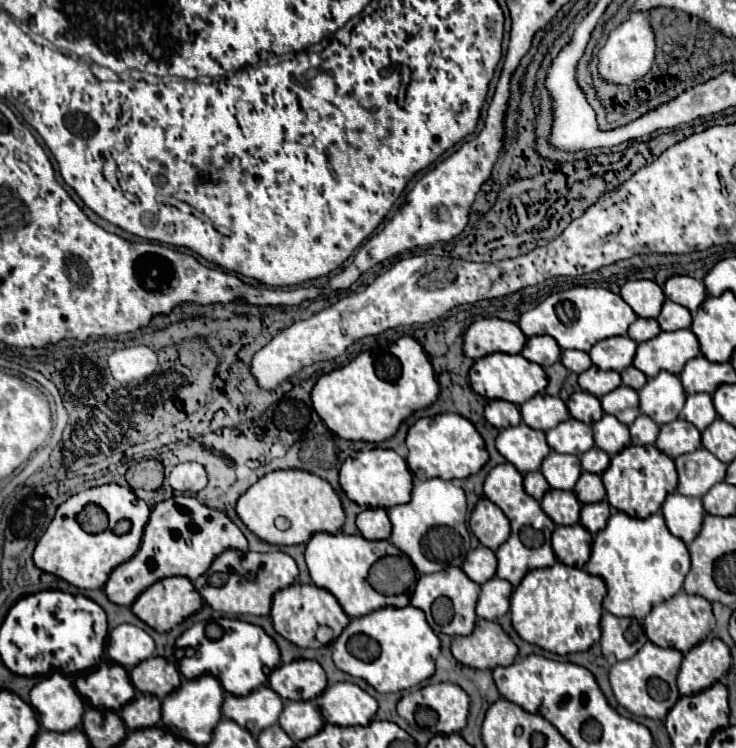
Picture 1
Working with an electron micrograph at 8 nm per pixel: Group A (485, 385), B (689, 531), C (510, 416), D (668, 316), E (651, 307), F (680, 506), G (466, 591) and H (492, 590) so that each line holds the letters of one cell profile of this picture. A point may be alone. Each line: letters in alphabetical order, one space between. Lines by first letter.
A
B F
C
D
E
G
H

